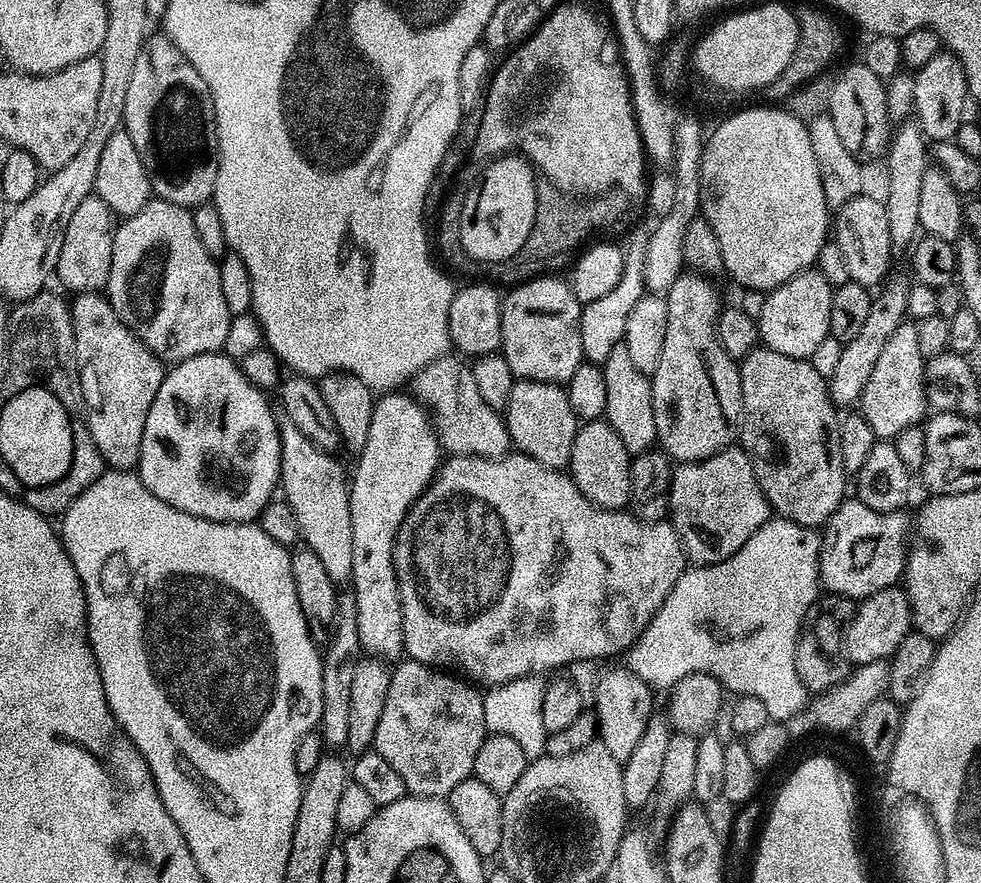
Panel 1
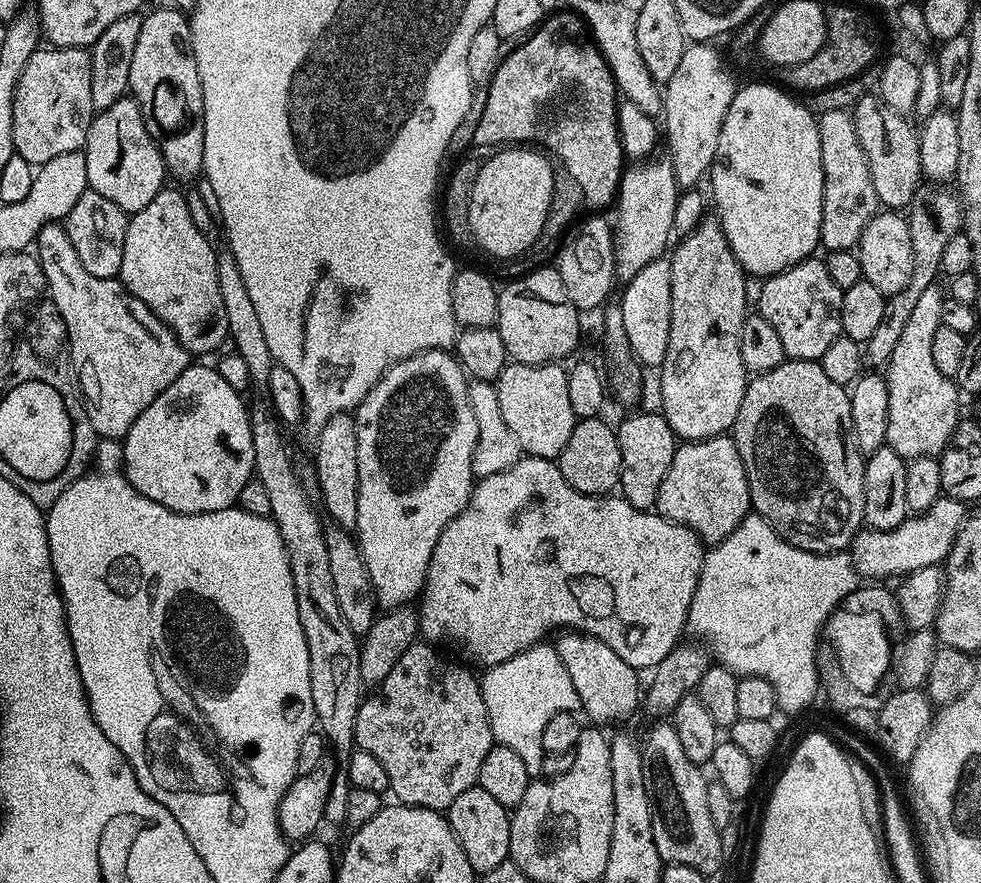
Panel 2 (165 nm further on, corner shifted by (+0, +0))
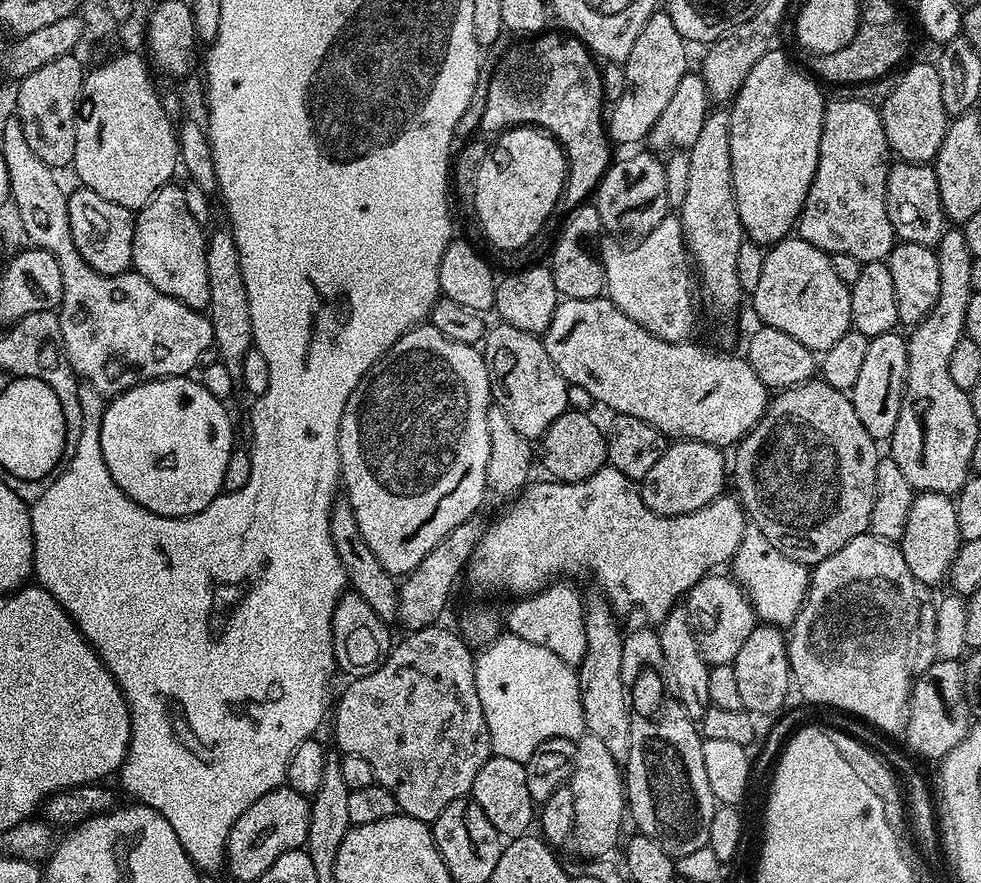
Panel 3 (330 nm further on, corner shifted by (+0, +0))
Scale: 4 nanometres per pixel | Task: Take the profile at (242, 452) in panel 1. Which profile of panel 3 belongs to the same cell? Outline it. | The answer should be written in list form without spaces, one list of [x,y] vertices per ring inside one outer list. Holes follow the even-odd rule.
[[[165,376],[162,380],[147,380],[145,384],[119,392],[118,395],[107,401],[100,431],[100,449],[102,458],[106,462],[106,470],[110,470],[110,478],[114,478],[118,487],[134,502],[138,502],[138,506],[159,516],[193,516],[206,510],[206,506],[210,506],[210,502],[214,502],[214,498],[221,495],[226,474],[226,462],[230,462],[230,454],[234,451],[232,420],[224,408],[227,408],[225,401],[214,398],[214,394],[210,394],[210,390],[206,390],[206,386],[202,386],[199,379],[188,376]]]

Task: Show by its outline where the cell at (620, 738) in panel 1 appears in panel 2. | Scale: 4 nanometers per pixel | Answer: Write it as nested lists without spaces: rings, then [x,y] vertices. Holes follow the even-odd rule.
[[[564,630],[555,637],[554,647],[570,674],[570,682],[574,682],[574,690],[578,690],[580,708],[592,719],[589,721],[593,725],[616,724],[641,707],[642,684],[640,688],[637,669],[622,662],[606,642],[585,632]]]

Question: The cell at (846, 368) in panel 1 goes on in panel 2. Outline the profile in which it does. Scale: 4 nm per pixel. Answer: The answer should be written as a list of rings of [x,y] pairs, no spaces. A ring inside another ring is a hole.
[[[925,183],[914,194],[906,212],[906,219],[910,226],[910,246],[914,250],[914,274],[906,290],[885,299],[882,323],[863,345],[865,361],[869,365],[872,364],[871,367],[876,370],[883,369],[887,365],[890,354],[894,354],[894,345],[898,343],[898,338],[907,320],[910,319],[910,310],[914,310],[922,290],[933,287],[937,283],[936,276],[941,275],[940,263],[946,242],[950,242],[950,238],[954,238],[954,234],[962,228],[959,195],[951,187]]]

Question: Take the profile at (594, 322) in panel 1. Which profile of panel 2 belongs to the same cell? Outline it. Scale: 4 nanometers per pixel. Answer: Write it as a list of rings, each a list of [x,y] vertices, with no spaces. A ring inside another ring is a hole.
[[[656,159],[633,163],[625,167],[620,177],[618,199],[614,204],[617,212],[614,219],[616,278],[620,282],[632,280],[642,266],[650,266],[650,262],[661,259],[669,251],[668,239],[674,236],[674,206],[678,195],[676,175],[671,159]]]

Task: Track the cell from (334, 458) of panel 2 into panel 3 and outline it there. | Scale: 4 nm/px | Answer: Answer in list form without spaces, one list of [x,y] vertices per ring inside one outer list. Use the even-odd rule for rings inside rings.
[[[347,498],[337,499],[330,510],[330,538],[334,542],[338,562],[342,562],[342,570],[351,591],[366,598],[370,610],[374,610],[378,618],[386,622],[395,621],[398,610],[397,577],[390,575],[382,566],[382,562],[374,558],[374,550],[366,546],[366,538],[362,538],[362,530],[358,530],[358,518],[354,518],[354,510]]]

